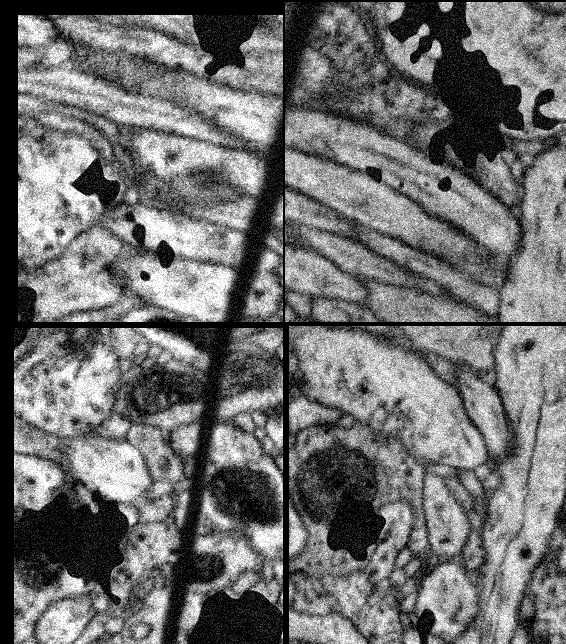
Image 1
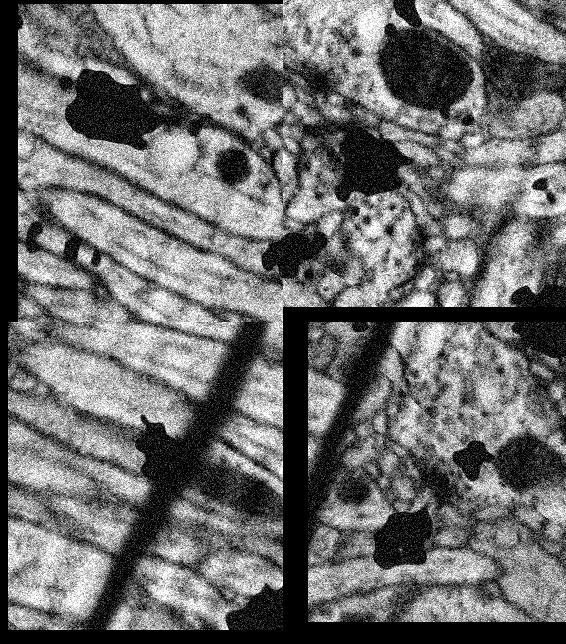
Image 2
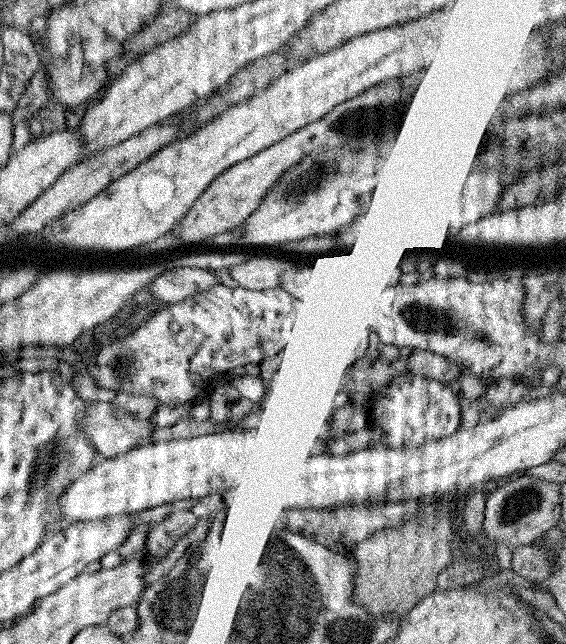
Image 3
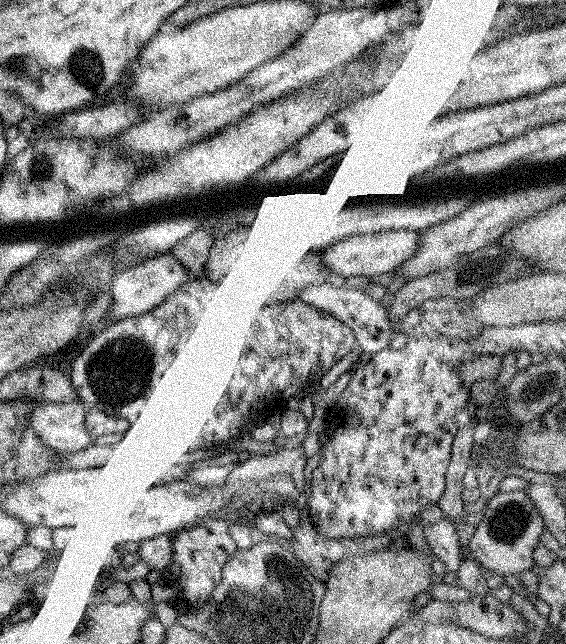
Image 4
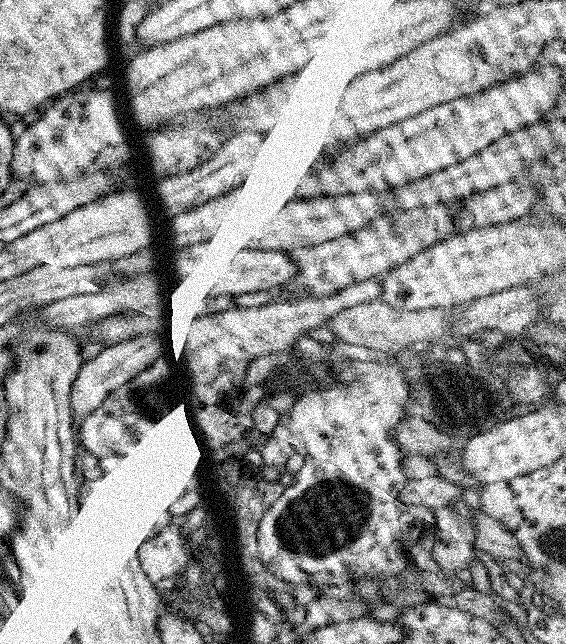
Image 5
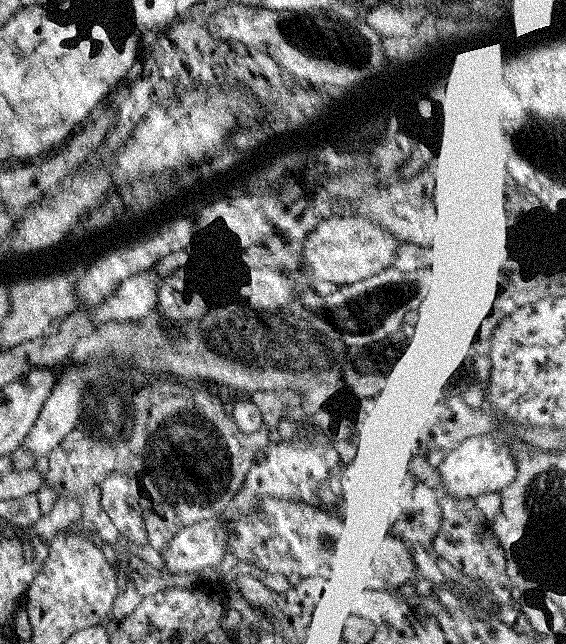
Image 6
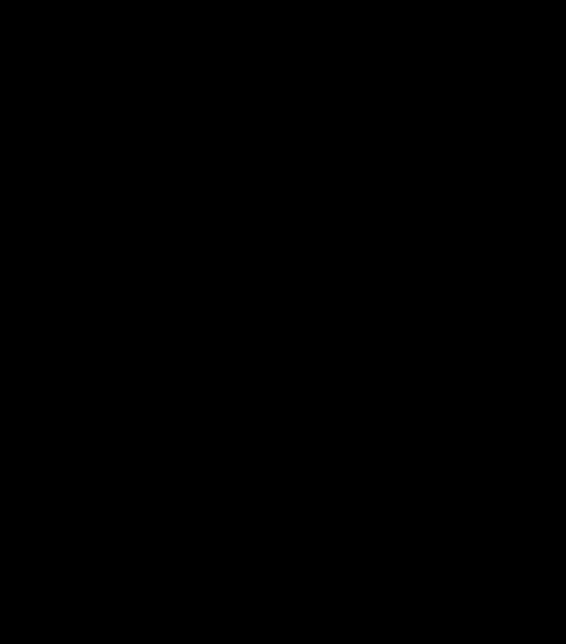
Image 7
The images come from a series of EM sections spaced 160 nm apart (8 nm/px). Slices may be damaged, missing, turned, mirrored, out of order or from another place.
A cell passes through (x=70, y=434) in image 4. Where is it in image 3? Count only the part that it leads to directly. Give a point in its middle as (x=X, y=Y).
(x=116, y=433)

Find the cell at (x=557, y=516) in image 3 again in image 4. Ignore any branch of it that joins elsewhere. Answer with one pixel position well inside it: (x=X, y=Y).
(x=505, y=540)

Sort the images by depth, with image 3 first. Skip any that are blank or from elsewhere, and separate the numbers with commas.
3, 4, 2, 5, 1, 6

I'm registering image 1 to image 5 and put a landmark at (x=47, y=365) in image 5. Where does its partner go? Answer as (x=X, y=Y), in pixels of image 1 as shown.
(x=516, y=377)

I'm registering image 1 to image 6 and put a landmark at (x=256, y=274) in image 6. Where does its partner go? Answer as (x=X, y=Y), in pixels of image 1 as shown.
(x=273, y=317)

